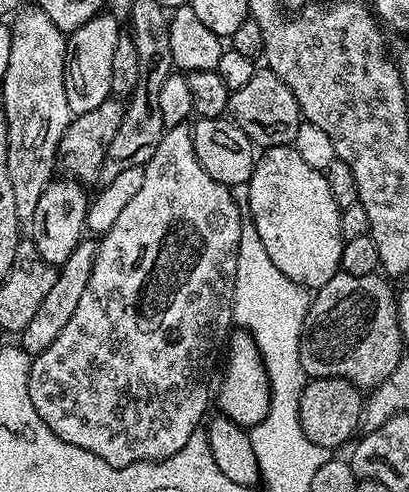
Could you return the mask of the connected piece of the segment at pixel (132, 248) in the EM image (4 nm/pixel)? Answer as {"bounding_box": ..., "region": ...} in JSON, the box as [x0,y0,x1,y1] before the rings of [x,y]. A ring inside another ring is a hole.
{"bounding_box":[27,125,241,466],"region":[[[190,125],[166,127],[161,136],[161,144],[157,144],[157,152],[153,152],[153,156],[143,167],[143,179],[137,196],[129,200],[129,205],[122,210],[121,216],[117,216],[113,228],[109,228],[98,239],[87,291],[82,293],[69,324],[65,324],[61,336],[57,336],[57,340],[53,340],[53,344],[49,344],[45,352],[34,355],[31,370],[27,374],[29,400],[33,400],[33,408],[37,408],[37,416],[41,416],[43,423],[61,440],[77,444],[77,448],[85,448],[93,452],[93,456],[101,456],[105,464],[114,466],[159,462],[162,458],[181,452],[181,448],[185,448],[189,441],[189,436],[193,436],[193,432],[200,429],[204,421],[203,413],[206,412],[207,405],[210,402],[212,405],[213,402],[211,377],[214,374],[216,377],[217,367],[221,362],[220,351],[224,349],[233,330],[233,288],[237,280],[237,248],[240,244],[241,216],[231,195],[231,187],[219,183],[202,167],[197,152],[194,151],[194,136]]]}

